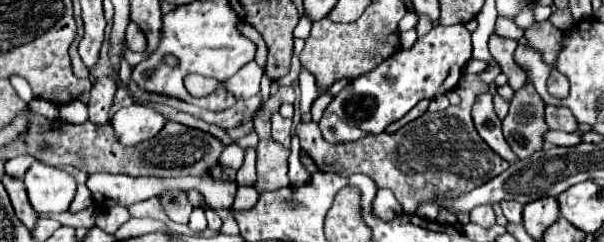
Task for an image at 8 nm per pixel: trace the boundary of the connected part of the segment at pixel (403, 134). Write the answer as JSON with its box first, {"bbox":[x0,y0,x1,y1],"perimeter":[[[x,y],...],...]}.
{"bbox":[297,74,509,214],"perimeter":[[[463,74],[459,80],[459,106],[449,106],[443,112],[425,112],[421,118],[409,122],[395,134],[373,134],[357,142],[341,142],[337,146],[323,140],[315,122],[301,122],[297,126],[297,134],[301,138],[301,148],[309,152],[319,170],[325,170],[327,166],[343,176],[363,172],[371,176],[379,188],[389,188],[403,206],[405,214],[417,214],[417,208],[423,202],[459,198],[461,194],[471,192],[475,186],[495,178],[509,166],[483,142],[471,118],[475,98],[487,90],[489,86],[479,82],[477,74]]]}

